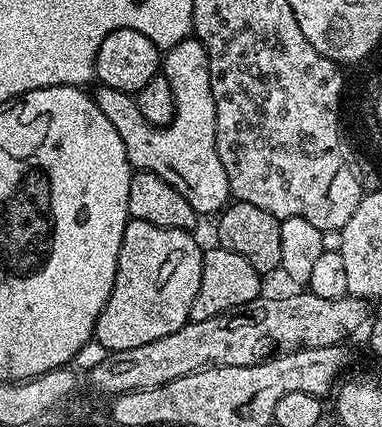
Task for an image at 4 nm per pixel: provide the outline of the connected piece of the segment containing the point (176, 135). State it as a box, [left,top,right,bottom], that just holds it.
[123,38,231,214]

